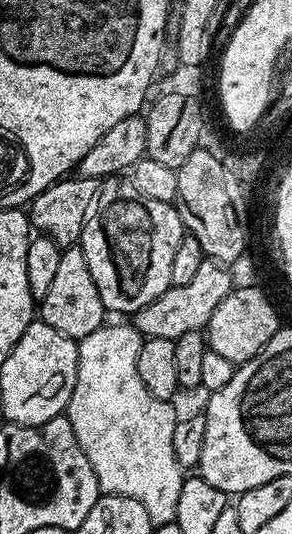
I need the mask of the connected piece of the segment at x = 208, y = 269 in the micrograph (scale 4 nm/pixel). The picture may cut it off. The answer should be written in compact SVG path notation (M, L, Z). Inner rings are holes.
M203 259L200 271L196 271L196 275L189 283L171 285L159 297L152 299L152 303L140 307L132 314L134 328L143 338L168 339L173 342L180 339L180 335L186 335L188 331L205 330L212 319L212 311L220 307L220 299L230 294L232 288L230 272L227 266L219 265L217 261Z

